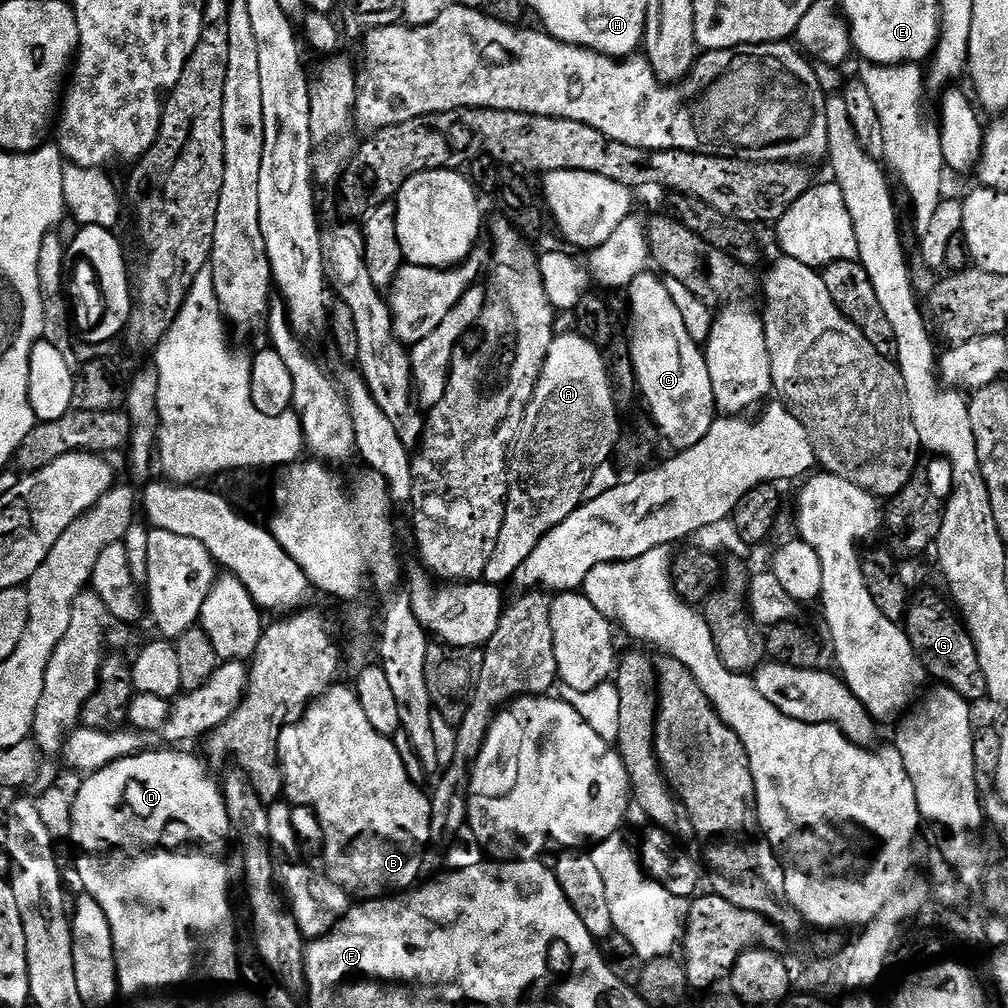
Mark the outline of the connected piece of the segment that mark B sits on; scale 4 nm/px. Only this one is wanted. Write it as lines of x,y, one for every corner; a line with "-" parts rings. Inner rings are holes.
333,686
308,705
299,717
296,740
300,743
300,760
304,763
304,781
296,796
316,811
324,831
326,875
353,897
384,898
411,889
421,879
422,858
431,838
429,793
415,784
413,773
402,762
395,739
378,734
362,711
351,687

